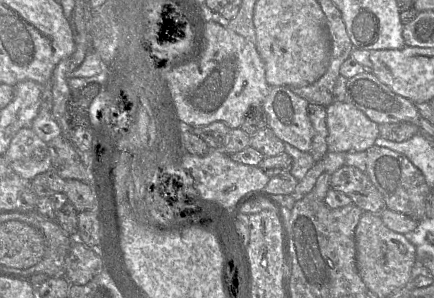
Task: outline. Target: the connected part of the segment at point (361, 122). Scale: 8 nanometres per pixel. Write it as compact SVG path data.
M347 102L327 106L327 146L329 152L363 152L379 136L379 124Z

